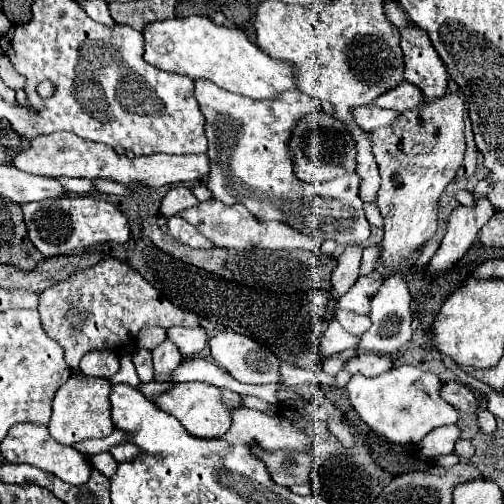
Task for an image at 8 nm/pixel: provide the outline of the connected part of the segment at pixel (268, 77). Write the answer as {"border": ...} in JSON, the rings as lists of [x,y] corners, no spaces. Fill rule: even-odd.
{"border":[[[191,15],[191,17],[185,17],[185,19],[157,21],[157,23],[147,25],[147,29],[143,31],[143,37],[145,37],[145,53],[143,53],[145,61],[149,65],[155,65],[155,67],[163,69],[163,71],[187,75],[191,79],[199,79],[199,77],[209,79],[225,91],[239,93],[239,95],[245,95],[245,97],[251,97],[251,99],[275,99],[283,91],[297,89],[297,71],[295,71],[293,65],[289,65],[289,61],[269,57],[257,45],[253,45],[243,31],[217,27],[207,17]]]}

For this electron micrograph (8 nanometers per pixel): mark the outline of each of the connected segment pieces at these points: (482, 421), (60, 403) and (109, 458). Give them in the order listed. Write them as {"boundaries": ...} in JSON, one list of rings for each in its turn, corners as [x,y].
{"boundaries":[[[[483,409],[483,411],[479,413],[479,425],[481,425],[481,431],[493,433],[493,431],[495,431],[495,425],[497,425],[495,415],[493,415],[489,409]]],[[[71,373],[71,377],[61,385],[53,397],[53,415],[48,423],[51,436],[61,445],[77,445],[85,439],[109,437],[115,429],[111,419],[109,403],[111,383],[103,377],[89,377],[85,373]]],[[[105,451],[101,455],[95,455],[91,459],[91,463],[93,463],[93,467],[97,467],[107,477],[113,477],[115,471],[117,471],[117,461],[113,461],[113,455],[109,451]]]]}

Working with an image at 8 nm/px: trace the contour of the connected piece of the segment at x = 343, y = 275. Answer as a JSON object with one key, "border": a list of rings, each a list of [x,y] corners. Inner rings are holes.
{"border":[[[349,245],[345,247],[345,251],[339,255],[337,259],[337,267],[331,275],[331,283],[333,283],[333,289],[343,295],[347,293],[353,283],[359,279],[359,265],[361,265],[361,251],[363,251],[363,245]]]}

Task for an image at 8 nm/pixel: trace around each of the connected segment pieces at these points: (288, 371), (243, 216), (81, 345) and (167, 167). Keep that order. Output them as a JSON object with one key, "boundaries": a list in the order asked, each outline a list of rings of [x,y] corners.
{"boundaries":[[[[283,363],[280,371],[280,383],[285,383],[285,385],[301,385],[301,383],[313,383],[313,381],[317,381],[317,375],[313,371],[301,369],[301,367],[295,367],[295,365]]],[[[211,199],[211,201],[199,203],[197,207],[185,209],[183,213],[179,213],[179,217],[185,219],[187,223],[191,223],[199,233],[203,233],[217,247],[227,247],[227,249],[259,247],[259,249],[289,249],[289,251],[315,251],[315,253],[319,251],[321,255],[324,255],[320,249],[321,239],[299,233],[297,229],[293,229],[291,225],[281,223],[281,221],[257,221],[243,203],[225,205],[217,199]]],[[[115,257],[99,261],[91,269],[77,271],[67,281],[61,281],[39,295],[39,315],[45,333],[55,339],[65,349],[65,361],[75,369],[85,353],[91,351],[111,351],[115,355],[123,353],[123,345],[137,351],[139,331],[145,327],[199,327],[199,319],[191,311],[183,311],[167,301],[153,285],[149,285],[135,269],[131,269],[125,261],[117,261]]],[[[51,133],[51,135],[39,135],[31,141],[29,149],[19,153],[13,163],[13,167],[33,173],[33,175],[45,175],[45,177],[83,177],[83,179],[111,179],[127,185],[129,181],[145,181],[145,185],[157,189],[163,185],[183,183],[183,181],[195,181],[205,179],[211,171],[211,159],[201,155],[149,155],[149,157],[135,157],[127,159],[125,155],[117,155],[107,145],[97,145],[93,141],[85,141],[73,133]]]]}

